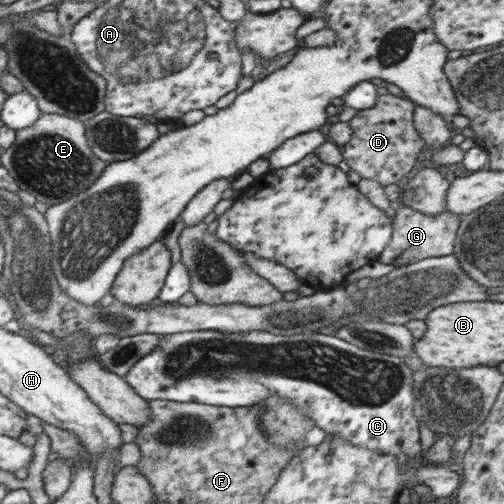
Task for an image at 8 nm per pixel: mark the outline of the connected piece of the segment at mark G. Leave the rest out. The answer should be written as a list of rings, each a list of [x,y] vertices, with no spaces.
[[[403,205],[391,215],[393,234],[386,249],[380,253],[380,264],[394,264],[395,267],[408,267],[418,260],[429,259],[430,256],[448,256],[454,253],[455,241],[459,234],[461,221],[458,215],[448,212],[438,215],[427,215],[412,207]]]

